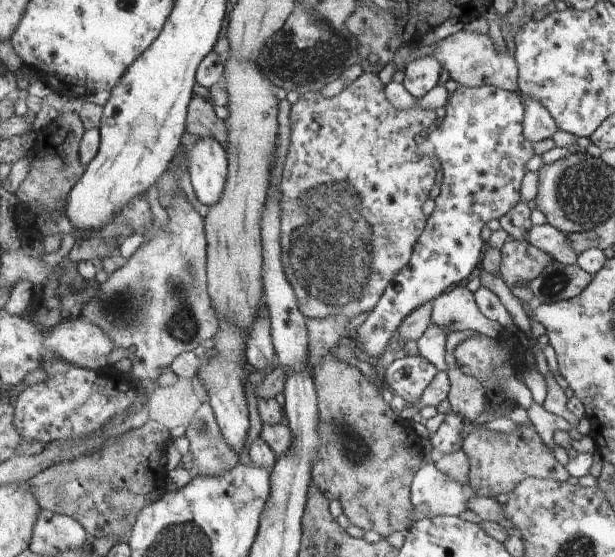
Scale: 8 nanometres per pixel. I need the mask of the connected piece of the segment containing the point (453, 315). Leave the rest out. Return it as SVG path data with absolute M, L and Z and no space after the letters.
M458 285L433 300L432 323L442 325L448 332L475 330L495 340L506 339L503 326L490 320L478 306L475 293Z

